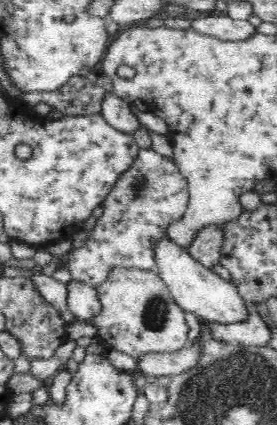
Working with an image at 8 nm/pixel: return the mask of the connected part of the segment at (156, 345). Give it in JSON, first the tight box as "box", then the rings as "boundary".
{"box":[86,266,189,361],"boundary":[[[113,266],[106,273],[106,278],[94,288],[98,295],[100,308],[86,322],[91,324],[91,327],[95,327],[97,331],[95,342],[107,343],[109,347],[112,347],[111,349],[124,353],[135,361],[147,354],[180,350],[186,346],[189,327],[185,321],[185,311],[174,302],[166,283],[155,273],[155,270]]]}

